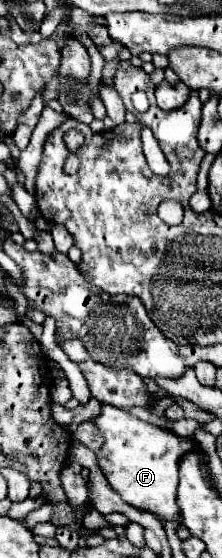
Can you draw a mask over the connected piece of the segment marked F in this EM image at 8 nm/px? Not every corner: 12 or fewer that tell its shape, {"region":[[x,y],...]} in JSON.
{"region":[[102,404],[98,466],[120,498],[180,524],[194,438]]}

